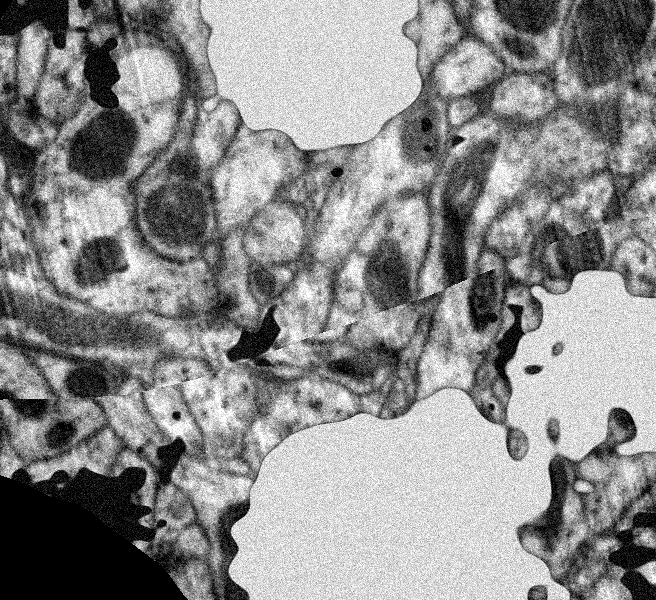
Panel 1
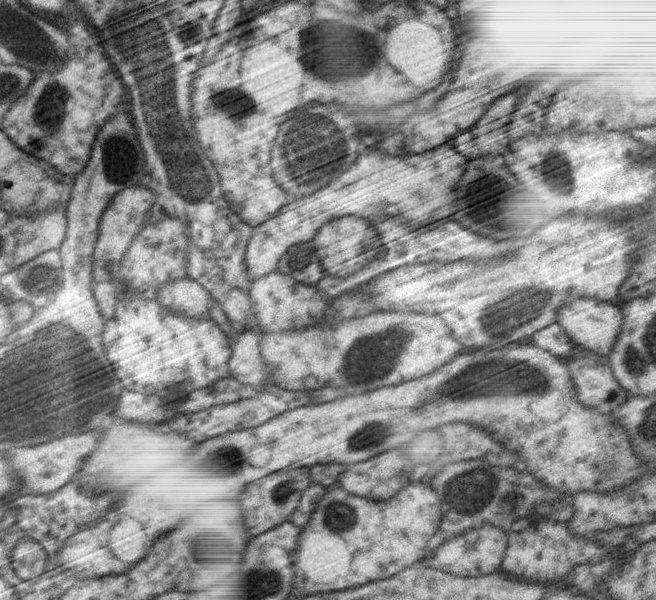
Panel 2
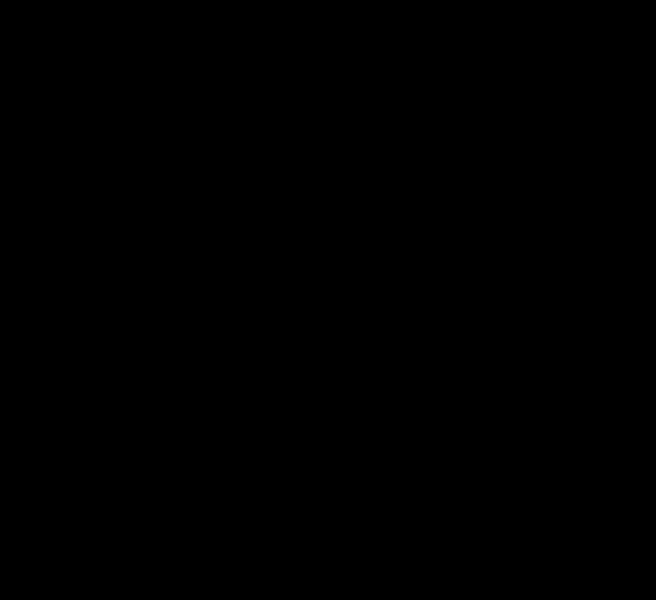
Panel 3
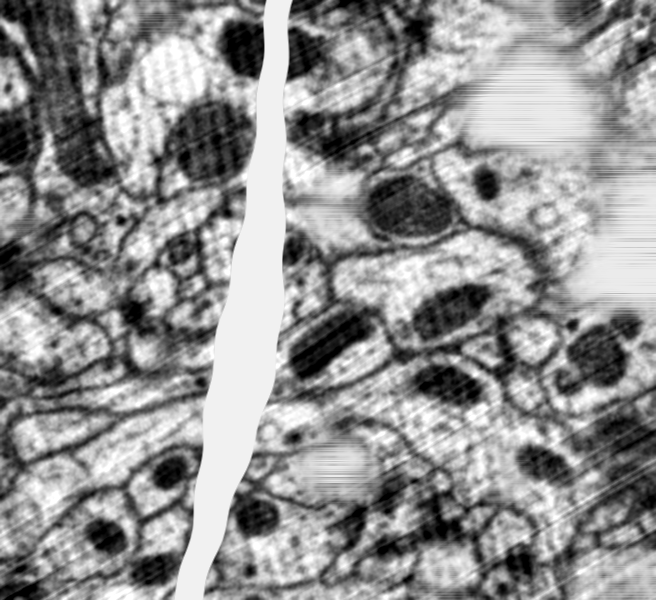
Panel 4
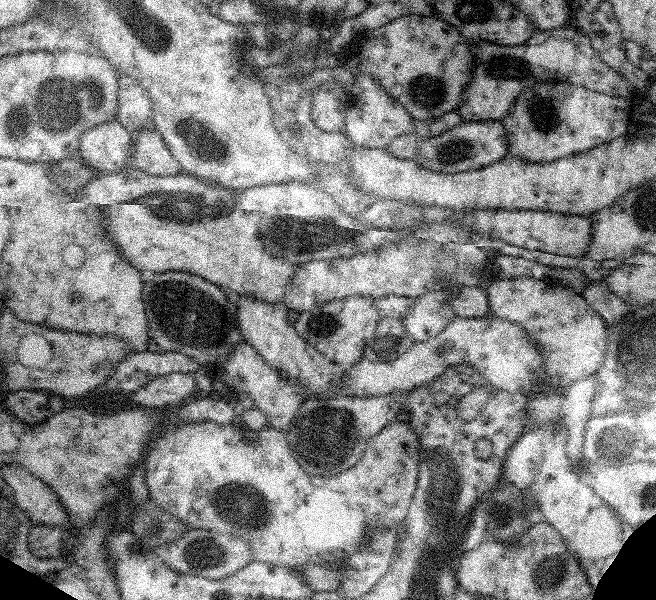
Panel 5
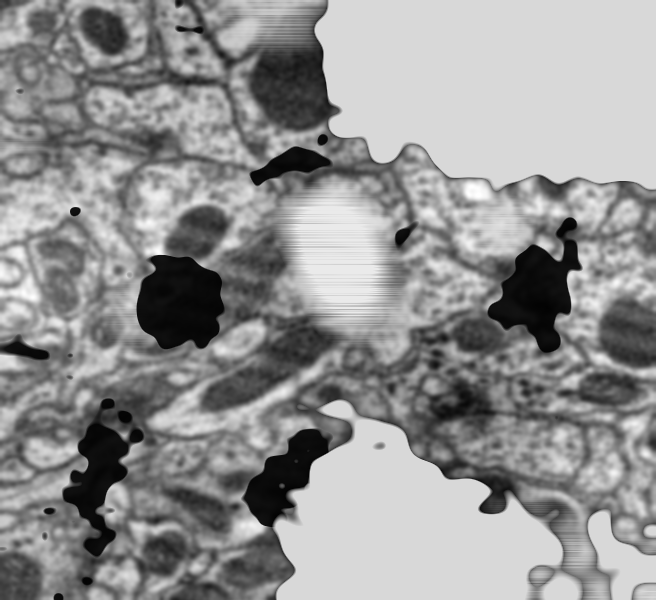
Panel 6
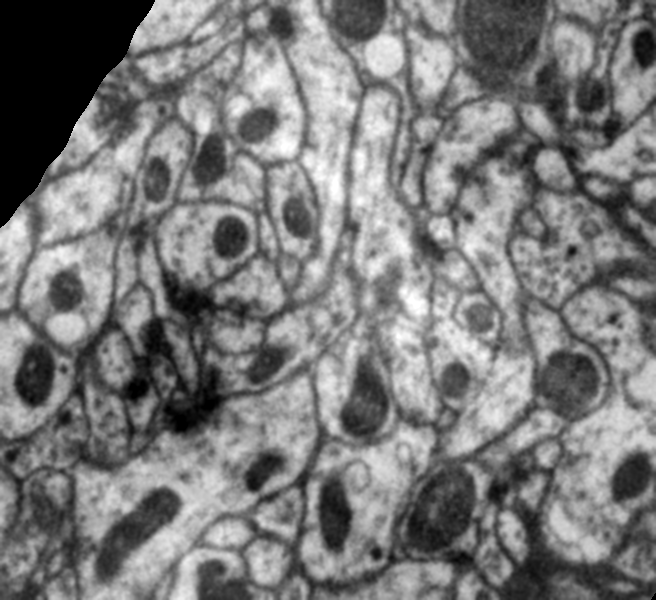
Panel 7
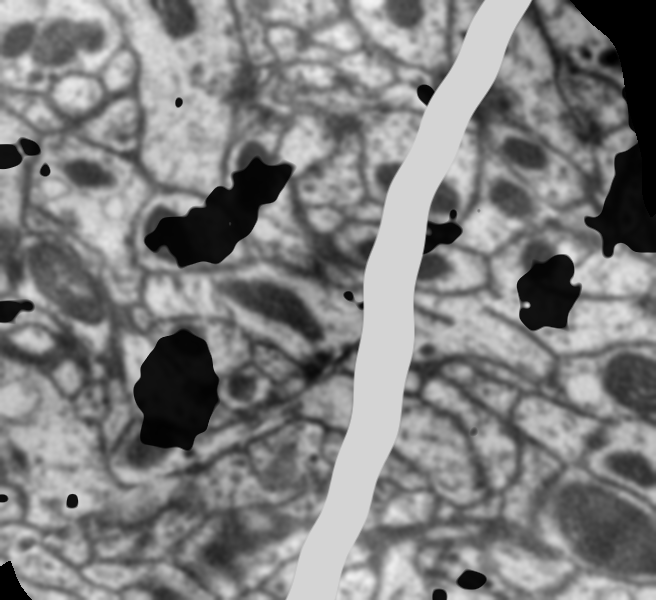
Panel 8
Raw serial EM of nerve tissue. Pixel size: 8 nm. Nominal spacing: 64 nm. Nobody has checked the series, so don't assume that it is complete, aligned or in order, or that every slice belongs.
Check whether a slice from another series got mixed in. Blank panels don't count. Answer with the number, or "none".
6

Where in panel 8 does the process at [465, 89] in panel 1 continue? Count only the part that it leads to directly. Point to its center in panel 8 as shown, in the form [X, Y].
[76, 93]

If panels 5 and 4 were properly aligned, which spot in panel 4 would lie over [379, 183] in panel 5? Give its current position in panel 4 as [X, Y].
[278, 418]

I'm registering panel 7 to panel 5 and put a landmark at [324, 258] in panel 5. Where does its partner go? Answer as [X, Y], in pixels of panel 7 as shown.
[391, 375]

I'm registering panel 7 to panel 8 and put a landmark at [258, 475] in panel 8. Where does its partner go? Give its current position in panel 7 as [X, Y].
[580, 286]

